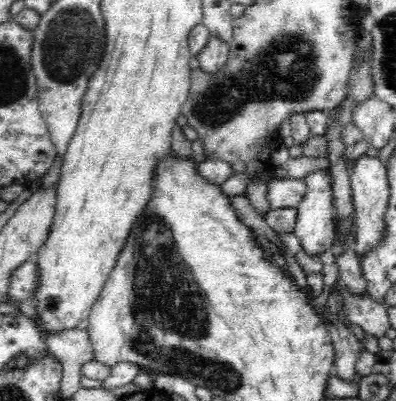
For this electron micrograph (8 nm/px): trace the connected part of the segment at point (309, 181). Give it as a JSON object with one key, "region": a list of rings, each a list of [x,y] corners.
{"region":[[[316,169],[304,178],[305,193],[302,201],[297,205],[297,219],[295,234],[301,243],[301,249],[309,256],[324,253],[331,249],[336,238],[336,229],[332,215],[334,215],[333,187],[330,187],[330,175],[324,169]]]}

